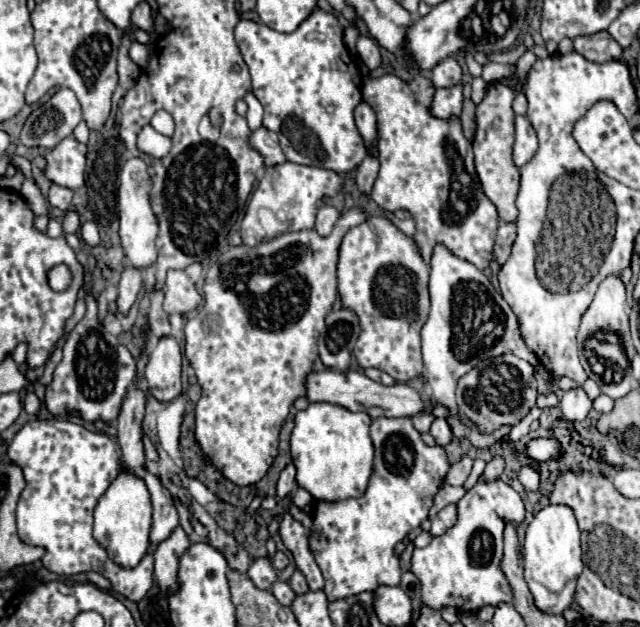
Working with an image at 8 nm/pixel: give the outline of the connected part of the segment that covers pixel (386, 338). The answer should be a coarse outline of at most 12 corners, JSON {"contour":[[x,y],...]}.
{"contour":[[385,216],[340,245],[338,293],[354,355],[420,377],[428,265]]}

